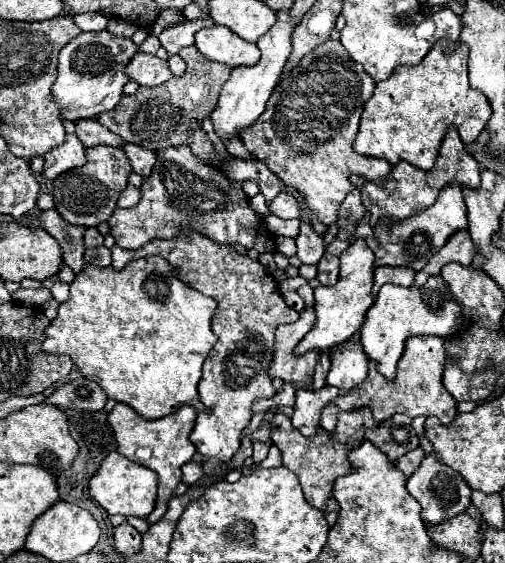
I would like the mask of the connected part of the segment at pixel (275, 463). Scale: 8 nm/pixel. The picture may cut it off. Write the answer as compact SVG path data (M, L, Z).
M269 449L269 455L267 455L267 459L263 461L263 463L259 463L259 465L253 465L251 469L243 469L243 473L251 473L253 469L257 469L257 467L279 467L281 465L281 457L279 457L279 449Z

